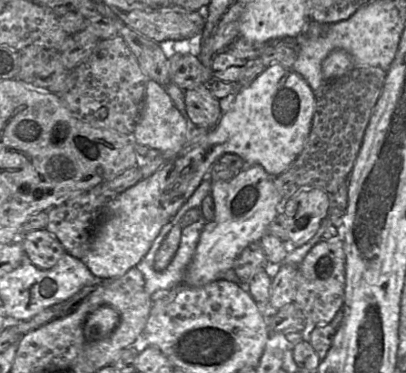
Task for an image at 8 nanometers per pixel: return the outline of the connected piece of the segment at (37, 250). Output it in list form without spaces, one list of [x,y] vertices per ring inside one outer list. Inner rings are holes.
[[[45,229],[22,235],[21,242],[26,259],[42,270],[54,267],[67,253],[56,236]]]

